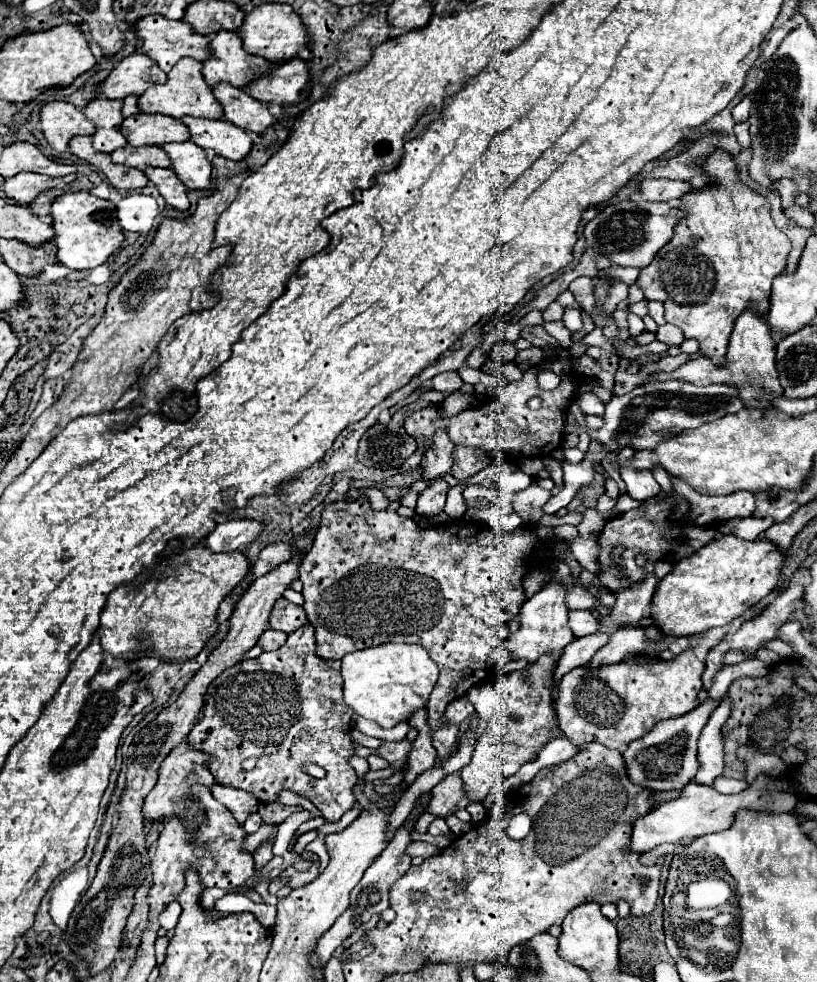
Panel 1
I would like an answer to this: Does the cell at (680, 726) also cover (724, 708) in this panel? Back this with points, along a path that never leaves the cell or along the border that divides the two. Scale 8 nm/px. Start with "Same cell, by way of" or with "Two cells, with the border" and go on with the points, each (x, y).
Two cells, with the border (692, 782), (698, 769), (698, 740), (711, 713), (719, 705), (718, 701)

